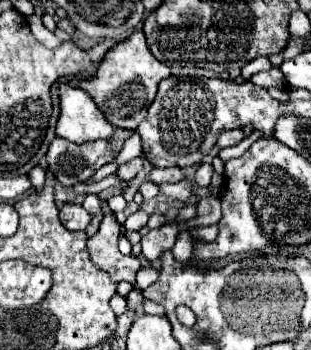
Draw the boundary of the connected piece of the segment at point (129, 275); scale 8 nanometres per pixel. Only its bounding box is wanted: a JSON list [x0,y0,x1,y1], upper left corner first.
[88,211,140,283]

